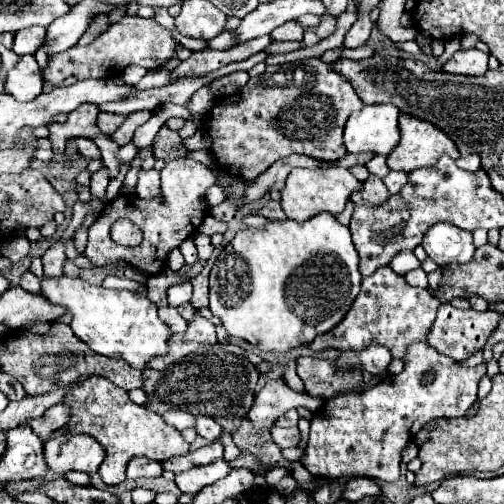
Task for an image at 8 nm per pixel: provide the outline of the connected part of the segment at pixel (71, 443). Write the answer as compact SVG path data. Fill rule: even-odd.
M70 434L48 440L44 444L44 460L54 474L70 470L94 474L104 462L104 448L90 434Z

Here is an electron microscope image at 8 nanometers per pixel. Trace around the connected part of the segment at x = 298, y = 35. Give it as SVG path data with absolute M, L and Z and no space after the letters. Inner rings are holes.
M290 20L282 26L278 26L278 30L272 30L270 36L274 40L302 40L304 38L304 26L298 24L296 20Z

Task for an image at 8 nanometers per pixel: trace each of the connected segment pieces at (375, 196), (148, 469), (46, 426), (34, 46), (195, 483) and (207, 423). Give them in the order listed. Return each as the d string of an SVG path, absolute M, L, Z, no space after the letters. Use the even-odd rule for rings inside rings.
M370 174L368 180L364 182L364 188L360 190L360 196L352 196L352 200L354 200L356 204L358 204L358 198L360 198L362 204L378 206L378 204L386 202L386 198L390 198L390 192L388 192L388 188L384 186L384 182L382 182L378 176Z
M134 458L128 464L128 478L156 478L162 476L164 468L160 462L150 458Z
M56 404L44 416L34 418L34 422L30 422L30 428L34 430L34 434L38 438L46 440L50 432L66 426L68 418L70 418L70 406L68 404Z
M32 26L32 28L26 28L26 30L20 30L16 32L16 38L14 38L14 52L16 54L34 54L46 40L46 28L42 26Z
M216 460L212 464L206 464L206 466L194 466L186 472L180 472L176 474L176 486L182 490L182 492L190 492L190 494L196 494L200 488L224 478L226 474L230 472L230 466L226 460Z
M196 416L196 432L202 436L202 438L206 438L208 442L214 442L214 440L218 440L220 438L220 432L222 432L222 428L212 420L212 418L208 418L208 416Z

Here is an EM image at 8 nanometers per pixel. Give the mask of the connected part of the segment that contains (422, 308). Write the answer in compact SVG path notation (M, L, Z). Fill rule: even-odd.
M384 266L372 276L362 278L362 290L344 320L330 332L316 336L310 348L324 350L332 346L340 350L362 350L376 342L390 348L392 356L402 360L410 342L426 340L426 330L432 326L438 306L440 302L426 288L410 286L402 276L394 274L390 266Z

